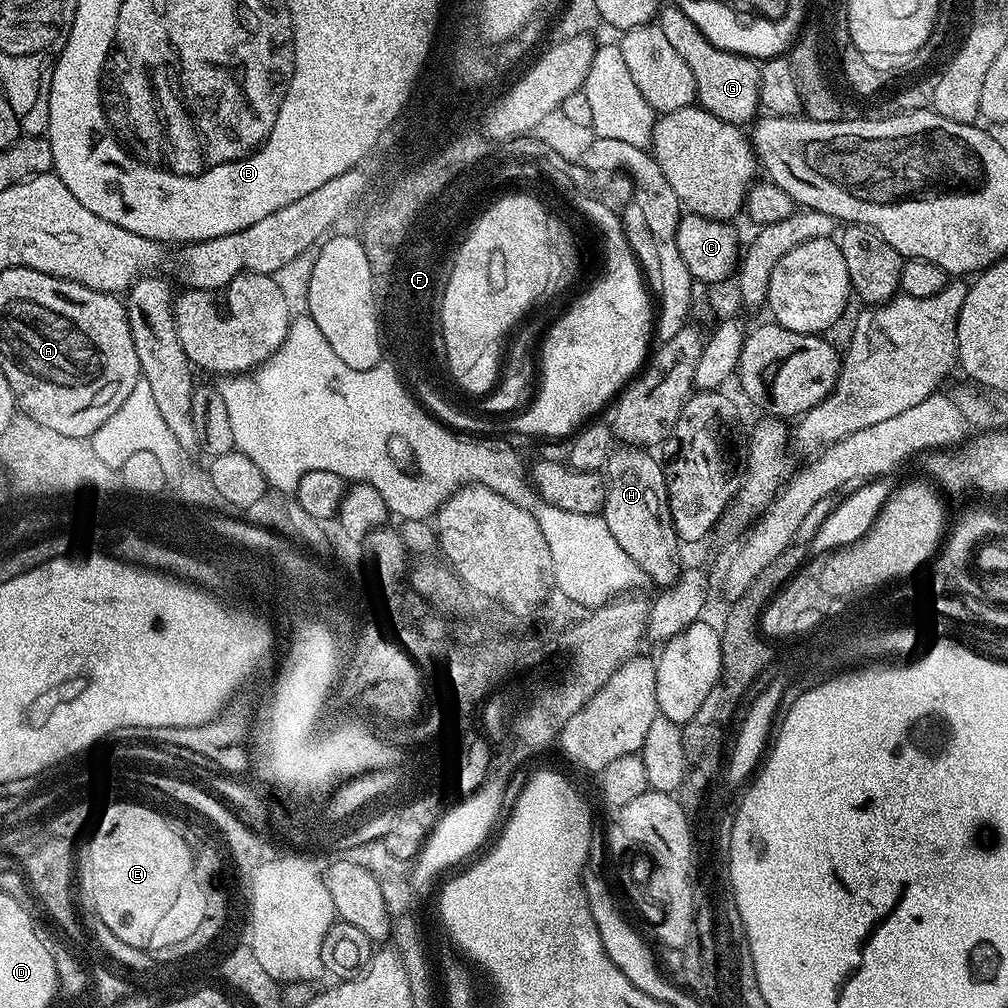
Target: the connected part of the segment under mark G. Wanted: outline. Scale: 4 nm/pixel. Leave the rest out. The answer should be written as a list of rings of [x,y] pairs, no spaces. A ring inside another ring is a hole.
[[[677,6],[661,7],[658,23],[662,34],[666,34],[670,41],[670,46],[678,50],[678,55],[686,61],[686,66],[690,66],[690,74],[694,74],[699,107],[714,114],[714,118],[722,118],[722,122],[731,124],[744,126],[757,119],[761,111],[760,64],[755,59],[714,46]]]

